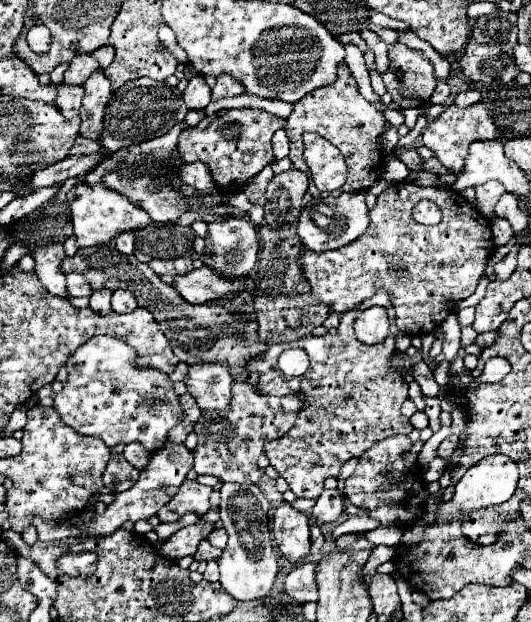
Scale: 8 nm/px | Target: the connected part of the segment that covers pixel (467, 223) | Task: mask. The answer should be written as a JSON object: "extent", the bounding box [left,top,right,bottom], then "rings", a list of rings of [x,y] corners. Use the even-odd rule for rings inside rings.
{"extent":[300,182,494,336],"rings":[[[396,182],[390,184],[376,200],[376,206],[368,212],[370,226],[352,244],[346,244],[338,250],[328,252],[308,252],[302,250],[300,254],[300,268],[306,276],[312,296],[318,302],[324,302],[332,314],[344,314],[370,298],[378,288],[388,288],[394,296],[396,308],[396,324],[400,332],[410,336],[426,336],[436,330],[444,318],[452,312],[452,308],[474,294],[478,278],[484,274],[486,262],[494,252],[492,230],[488,218],[484,218],[466,198],[452,192],[446,186],[418,186],[414,182]],[[420,200],[430,200],[442,210],[442,220],[436,226],[422,226],[412,218],[412,208]]]}

